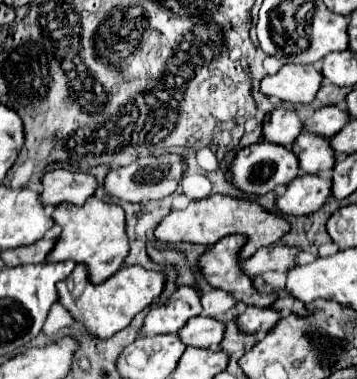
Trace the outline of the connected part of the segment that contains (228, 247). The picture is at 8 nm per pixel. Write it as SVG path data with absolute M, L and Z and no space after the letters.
M229 235L223 237L219 243L211 245L209 251L201 257L201 271L205 279L217 287L225 289L245 305L257 305L257 307L271 307L277 299L275 293L259 293L253 287L253 279L239 269L239 251L247 243L245 235Z

